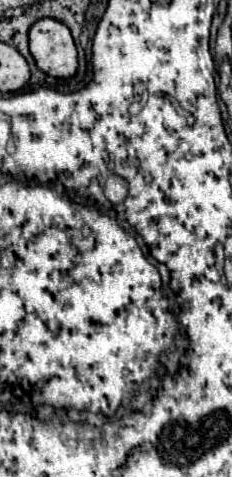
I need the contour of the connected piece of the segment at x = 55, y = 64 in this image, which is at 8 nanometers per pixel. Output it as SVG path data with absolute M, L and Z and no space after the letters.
M39 19L29 29L29 47L37 67L47 75L69 79L77 73L77 47L61 21Z

